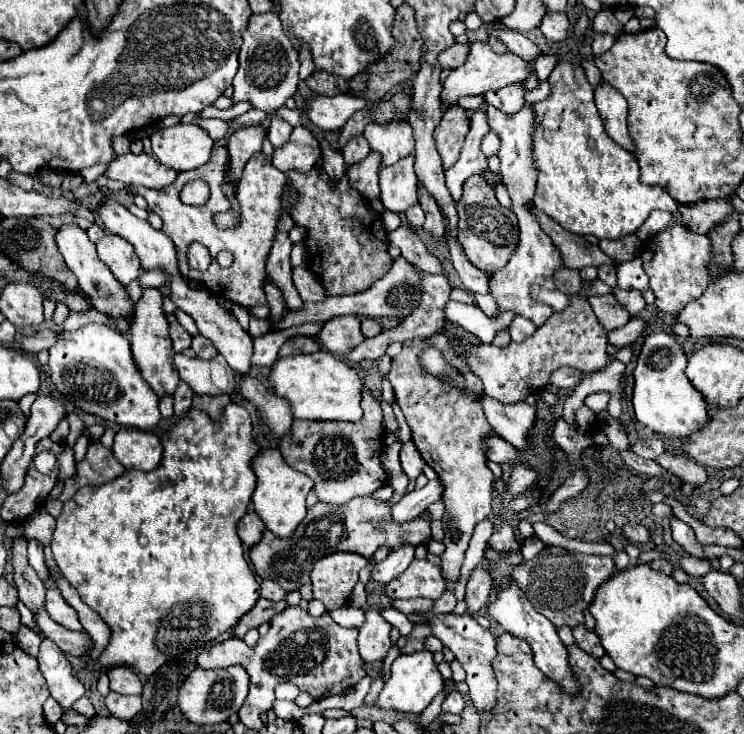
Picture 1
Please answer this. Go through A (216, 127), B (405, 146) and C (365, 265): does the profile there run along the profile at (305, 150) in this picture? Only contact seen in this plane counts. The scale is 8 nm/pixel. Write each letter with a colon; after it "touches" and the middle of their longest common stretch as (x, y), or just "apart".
A: apart
B: apart
C: touches (300, 170)

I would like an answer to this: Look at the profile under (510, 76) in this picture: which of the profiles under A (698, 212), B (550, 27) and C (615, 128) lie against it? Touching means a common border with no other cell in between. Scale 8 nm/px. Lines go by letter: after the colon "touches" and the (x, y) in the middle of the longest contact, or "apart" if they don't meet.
A: apart
B: apart
C: apart

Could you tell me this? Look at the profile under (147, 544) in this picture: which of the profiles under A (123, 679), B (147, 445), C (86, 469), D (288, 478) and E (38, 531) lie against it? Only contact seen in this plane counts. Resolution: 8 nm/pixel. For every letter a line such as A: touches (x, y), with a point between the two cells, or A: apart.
A: touches (127, 666)
B: touches (156, 466)
C: touches (94, 486)
D: touches (255, 476)
E: touches (53, 532)

